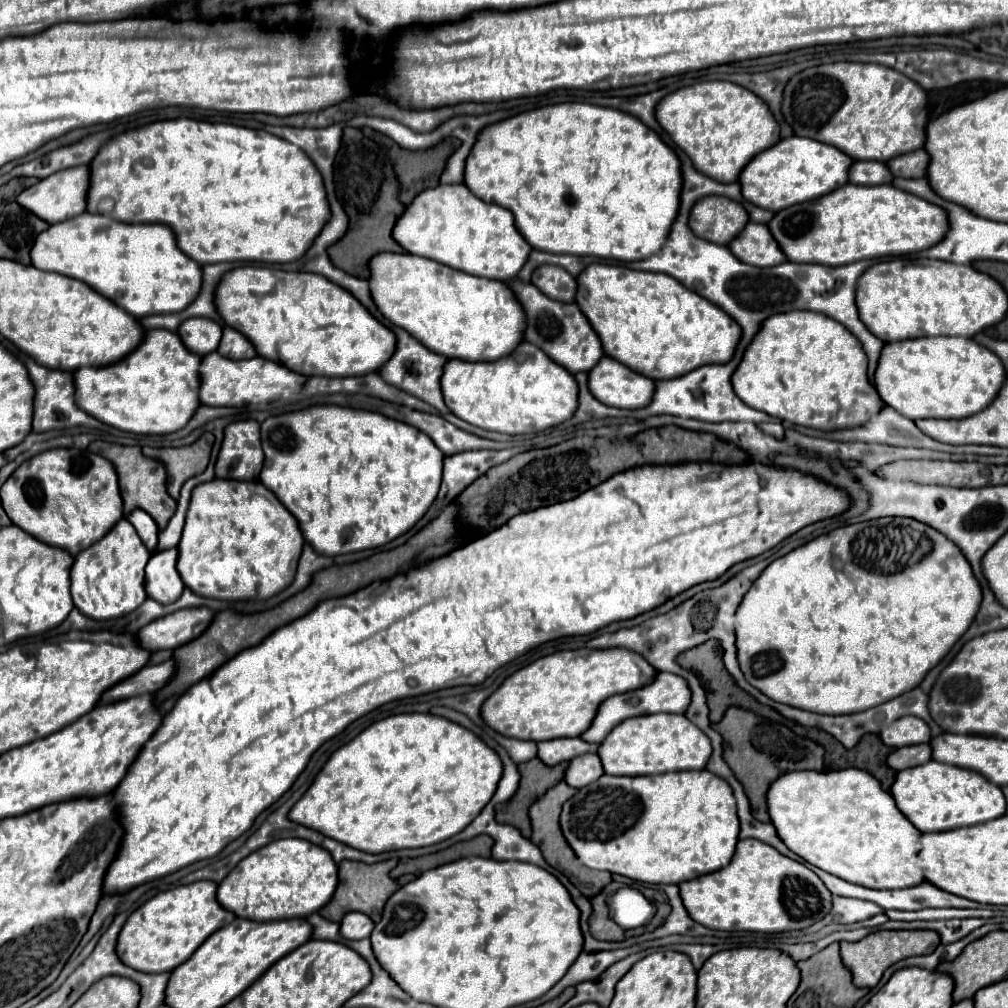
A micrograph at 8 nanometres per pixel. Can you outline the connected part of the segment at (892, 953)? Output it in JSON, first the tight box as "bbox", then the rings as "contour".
{"bbox":[841,931,939,989],"contour":[[[877,931],[857,943],[841,941],[841,959],[843,959],[843,965],[849,967],[849,971],[853,975],[853,983],[857,987],[871,989],[879,983],[885,969],[891,967],[893,963],[897,963],[905,957],[913,957],[913,955],[933,953],[937,945],[939,945],[937,931]]]}

